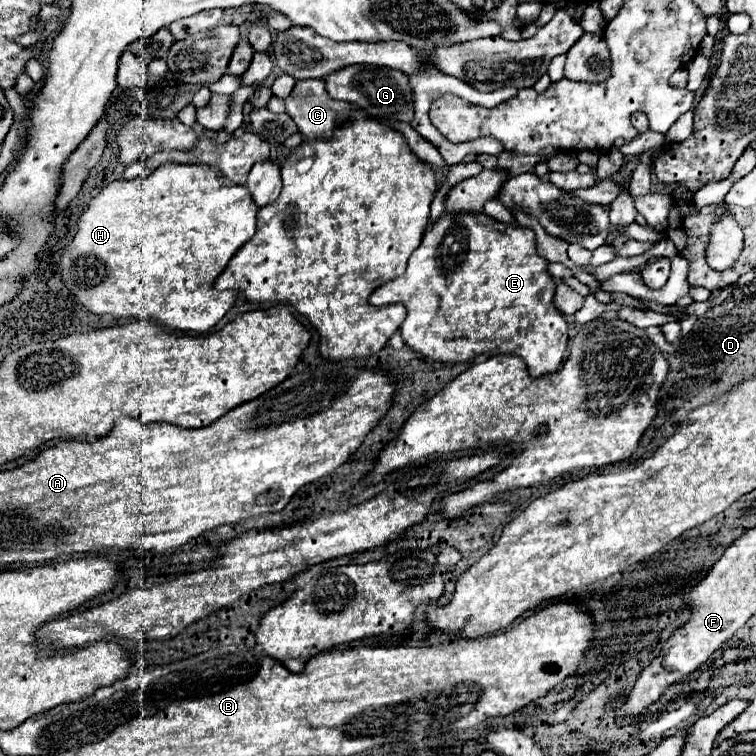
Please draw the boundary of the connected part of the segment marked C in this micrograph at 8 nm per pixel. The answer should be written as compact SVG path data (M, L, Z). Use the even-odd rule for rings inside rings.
M321 79L297 81L291 95L285 99L285 107L287 107L287 113L295 119L305 139L329 139L337 127L343 127L351 119L353 111L359 111L353 105L347 105L345 101L331 99L325 89L325 81Z

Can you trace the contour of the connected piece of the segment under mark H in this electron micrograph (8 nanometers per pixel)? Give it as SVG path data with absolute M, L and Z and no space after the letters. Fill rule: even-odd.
M165 163L165 165L159 165L147 177L139 177L139 179L131 179L131 181L125 181L125 179L113 181L113 183L105 185L97 197L91 199L89 207L83 211L83 215L77 221L77 235L73 237L73 241L65 247L65 253L61 255L61 279L67 285L67 289L75 295L75 299L95 315L109 313L117 319L147 319L147 321L159 323L159 325L163 325L167 329L175 329L175 331L207 333L233 307L233 303L237 299L237 291L217 291L217 289L213 289L213 281L227 267L229 259L239 251L239 247L243 247L247 243L247 239L251 239L255 235L255 231L257 231L257 207L247 191L247 187L227 183L215 167Z

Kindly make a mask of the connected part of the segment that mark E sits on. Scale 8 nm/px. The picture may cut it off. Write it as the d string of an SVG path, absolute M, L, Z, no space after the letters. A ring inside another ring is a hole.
M479 213L479 215L443 215L433 227L429 227L425 231L421 245L409 257L409 265L407 265L405 275L393 279L393 281L387 281L379 289L375 289L373 295L369 297L369 303L375 305L375 307L383 307L383 305L389 305L389 303L405 305L407 317L405 317L405 321L401 325L401 337L403 337L405 345L409 345L413 351L421 353L423 357L429 357L429 359L441 361L441 363L465 363L465 361L473 361L477 355L485 355L485 353L487 355L495 355L495 353L517 355L517 357L521 357L527 363L527 371L535 379L535 377L541 377L541 375L557 371L561 367L561 361L563 361L563 355L565 355L565 347L567 347L567 321L553 307L553 293L555 293L555 279L547 275L547 261L543 257L539 257L537 251L535 251L535 233L531 229L527 229L527 227L503 225L503 223L495 221L495 219ZM479 339L491 339L491 341L503 341L503 343L499 347L495 347L495 349L489 349L485 345L485 341L479 341Z

